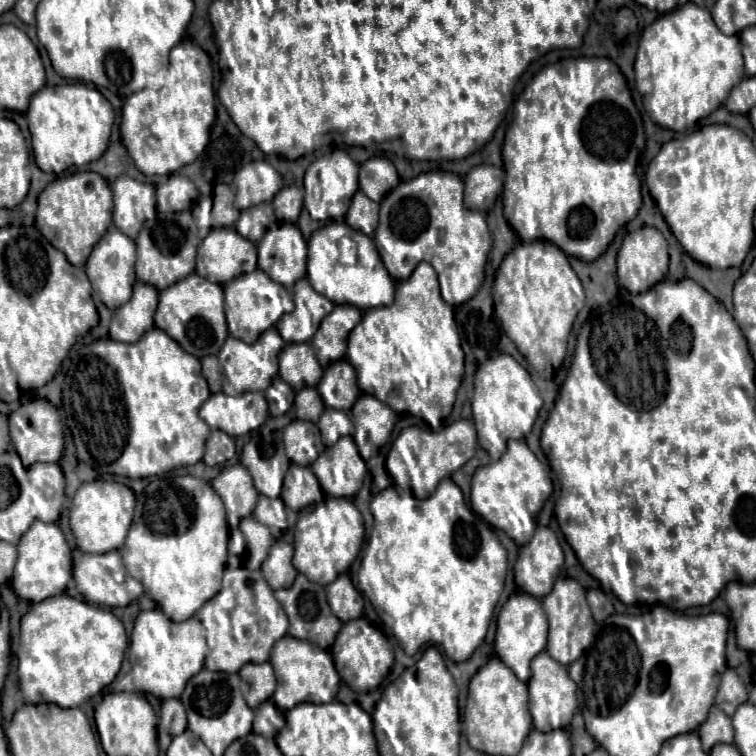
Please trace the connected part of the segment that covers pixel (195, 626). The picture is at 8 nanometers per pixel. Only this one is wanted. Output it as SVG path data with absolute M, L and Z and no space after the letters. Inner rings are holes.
M159 608L139 612L139 616L135 618L135 628L129 646L129 660L133 664L131 676L135 678L135 688L139 692L153 694L161 700L179 698L187 680L203 668L205 654L207 654L205 628L197 618L173 622Z

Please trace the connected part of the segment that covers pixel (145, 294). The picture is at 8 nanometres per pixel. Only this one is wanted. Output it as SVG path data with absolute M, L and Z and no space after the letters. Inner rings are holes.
M137 282L133 286L133 296L123 308L115 310L109 336L117 342L137 342L147 330L151 330L153 314L157 308L157 288L151 284Z

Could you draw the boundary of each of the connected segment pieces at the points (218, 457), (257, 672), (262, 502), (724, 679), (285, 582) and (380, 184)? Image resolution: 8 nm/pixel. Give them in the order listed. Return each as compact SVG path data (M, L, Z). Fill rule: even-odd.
M219 430L211 432L209 440L207 440L207 446L205 446L205 456L203 456L203 462L207 466L215 466L215 464L223 464L227 462L227 436Z
M245 664L239 670L241 676L241 692L249 708L259 706L269 700L275 692L275 674L271 664Z
M261 496L261 498L259 498L259 504L257 504L255 512L253 512L253 518L259 520L261 524L269 526L269 528L275 524L275 512L273 512L271 500L269 500L267 496Z
M727 668L721 676L721 686L719 686L719 692L715 696L715 704L727 716L733 716L737 706L743 702L747 702L747 688L745 688L743 680L739 678L739 674L733 668Z
M277 540L261 566L261 572L273 590L291 588L297 576L297 570L293 568L291 560L293 560L293 546L283 540Z
M371 158L359 168L359 190L375 202L381 202L397 184L399 174L387 158Z

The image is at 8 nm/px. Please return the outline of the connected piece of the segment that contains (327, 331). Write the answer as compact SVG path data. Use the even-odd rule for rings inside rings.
M349 304L335 306L333 312L321 320L321 326L313 336L311 346L323 368L335 360L345 358L347 336L359 324L359 320L361 320L361 310Z

